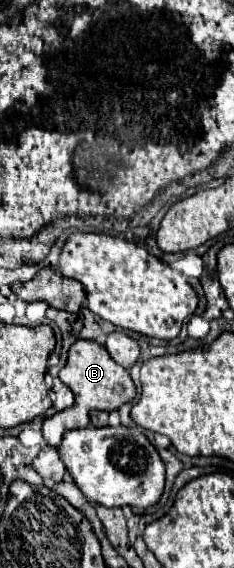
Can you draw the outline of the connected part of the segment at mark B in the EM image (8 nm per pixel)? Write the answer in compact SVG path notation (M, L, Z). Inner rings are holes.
M78 340L78 342L72 344L72 348L68 352L68 362L60 370L60 380L74 392L76 400L74 400L72 407L57 412L43 421L44 440L50 446L60 446L60 442L64 438L64 432L88 426L90 423L90 410L114 412L122 404L130 402L136 396L136 386L134 386L134 382L130 378L130 372L126 368L122 368L120 364L116 364L110 358L108 350L104 346L100 346L98 342L94 342L94 340ZM71 411L74 411L72 417Z

